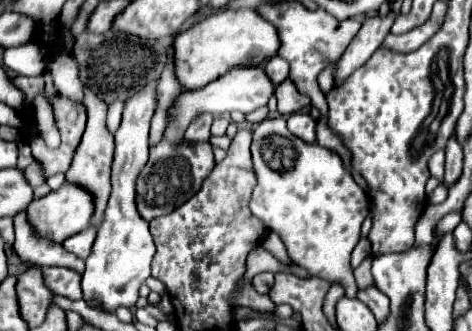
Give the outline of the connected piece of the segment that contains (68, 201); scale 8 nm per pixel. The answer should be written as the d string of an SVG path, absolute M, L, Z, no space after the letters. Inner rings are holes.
M65 182L57 192L49 192L43 198L35 198L27 206L27 218L35 226L35 230L55 242L63 242L69 236L75 236L89 228L89 220L93 218L93 196L91 192L85 192L77 184Z

